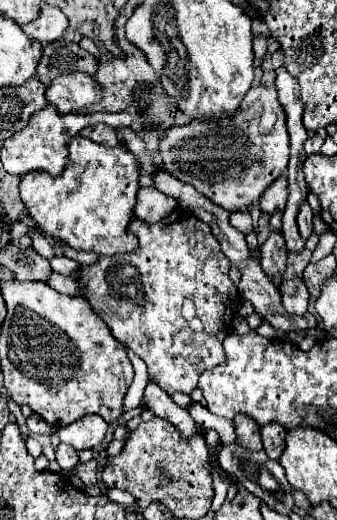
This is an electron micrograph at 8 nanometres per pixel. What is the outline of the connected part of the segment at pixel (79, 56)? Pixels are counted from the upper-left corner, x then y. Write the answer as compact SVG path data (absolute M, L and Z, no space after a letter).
M56 40L48 46L44 46L44 54L42 54L42 62L38 64L38 78L42 84L50 86L50 82L56 76L62 74L72 74L72 72L84 72L94 76L98 68L98 60L82 50L76 42L68 42L68 40Z

